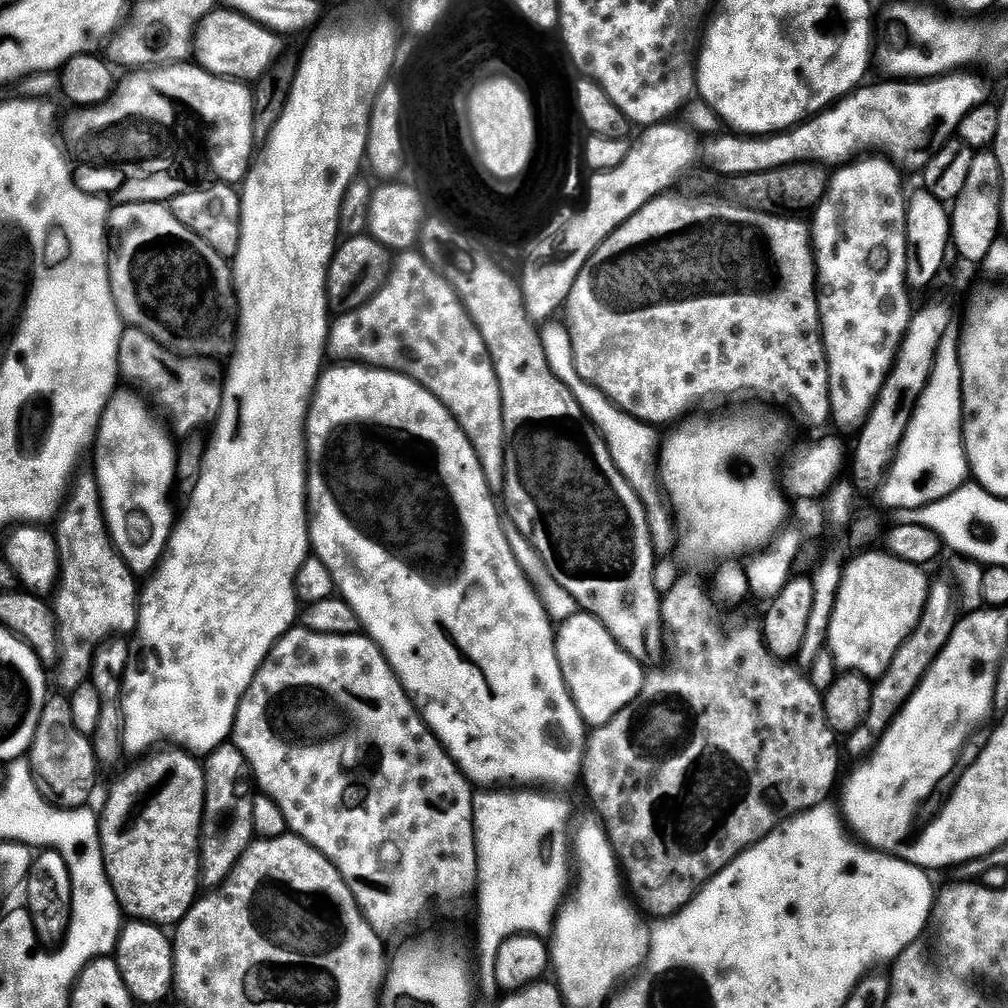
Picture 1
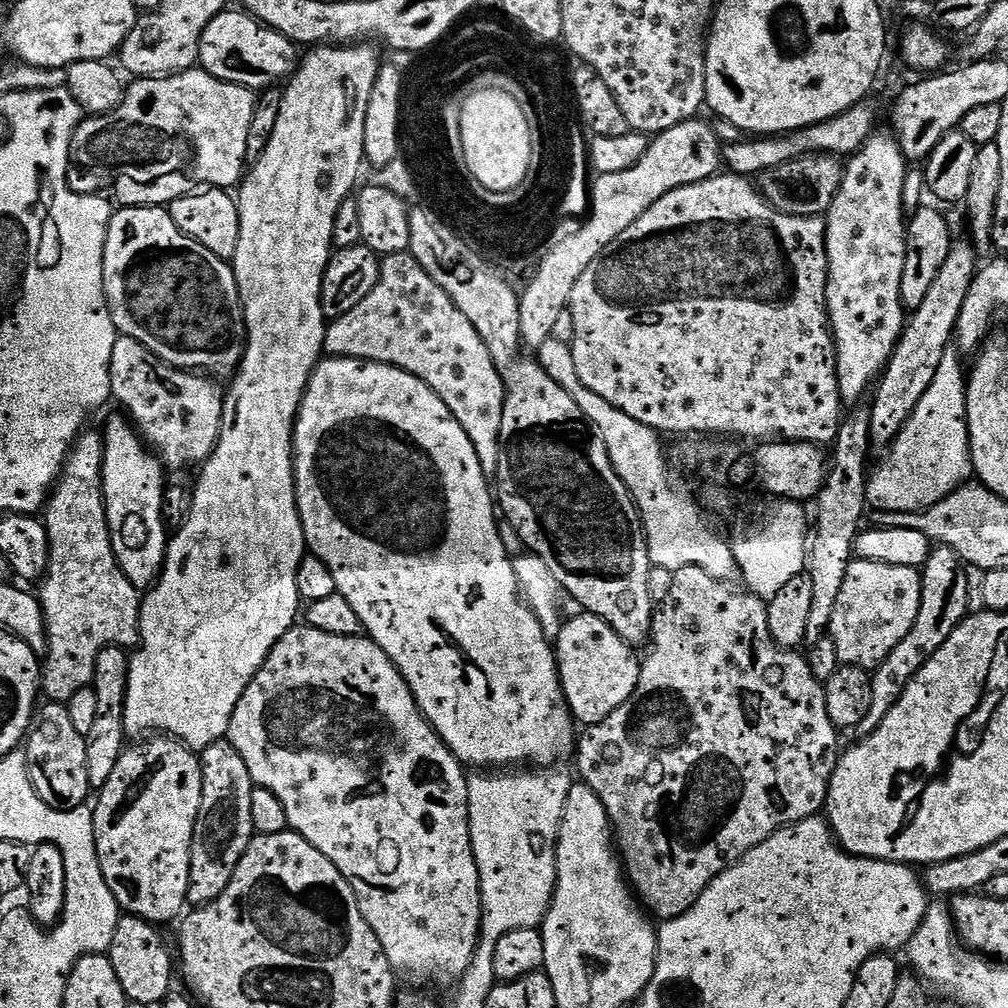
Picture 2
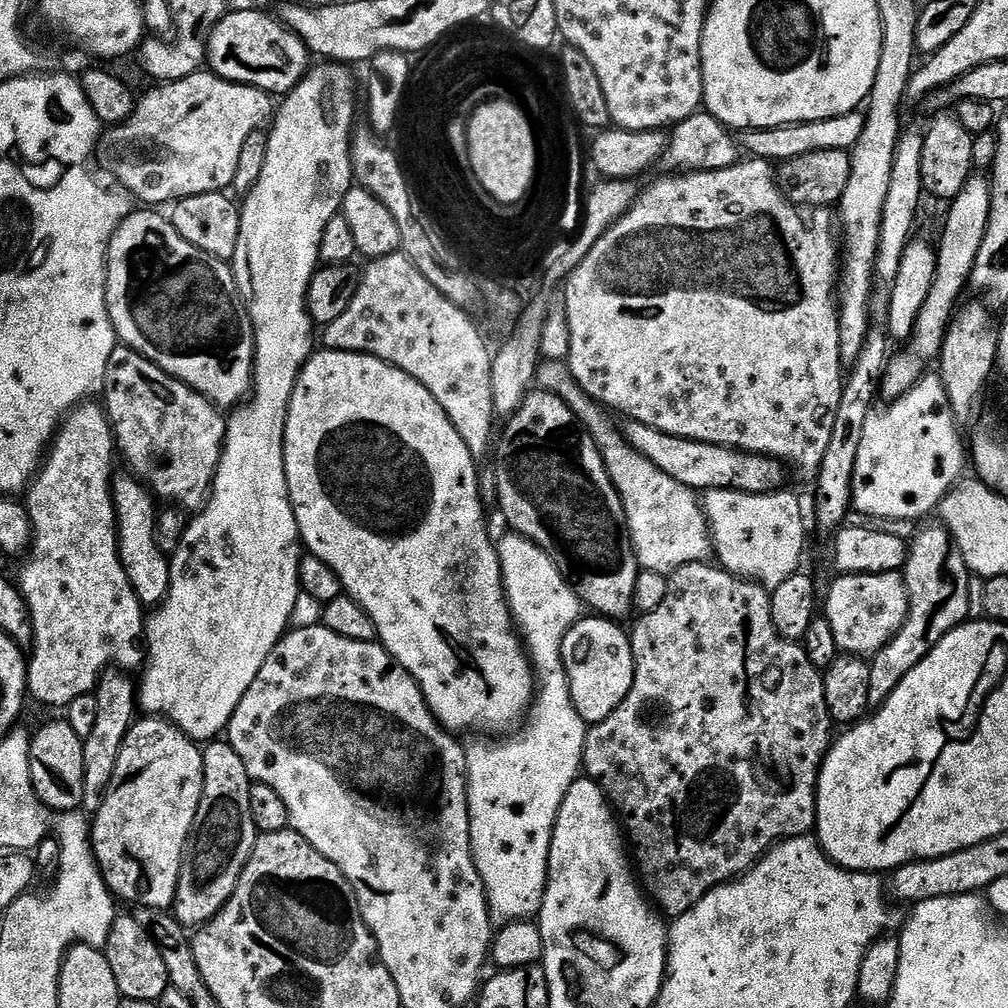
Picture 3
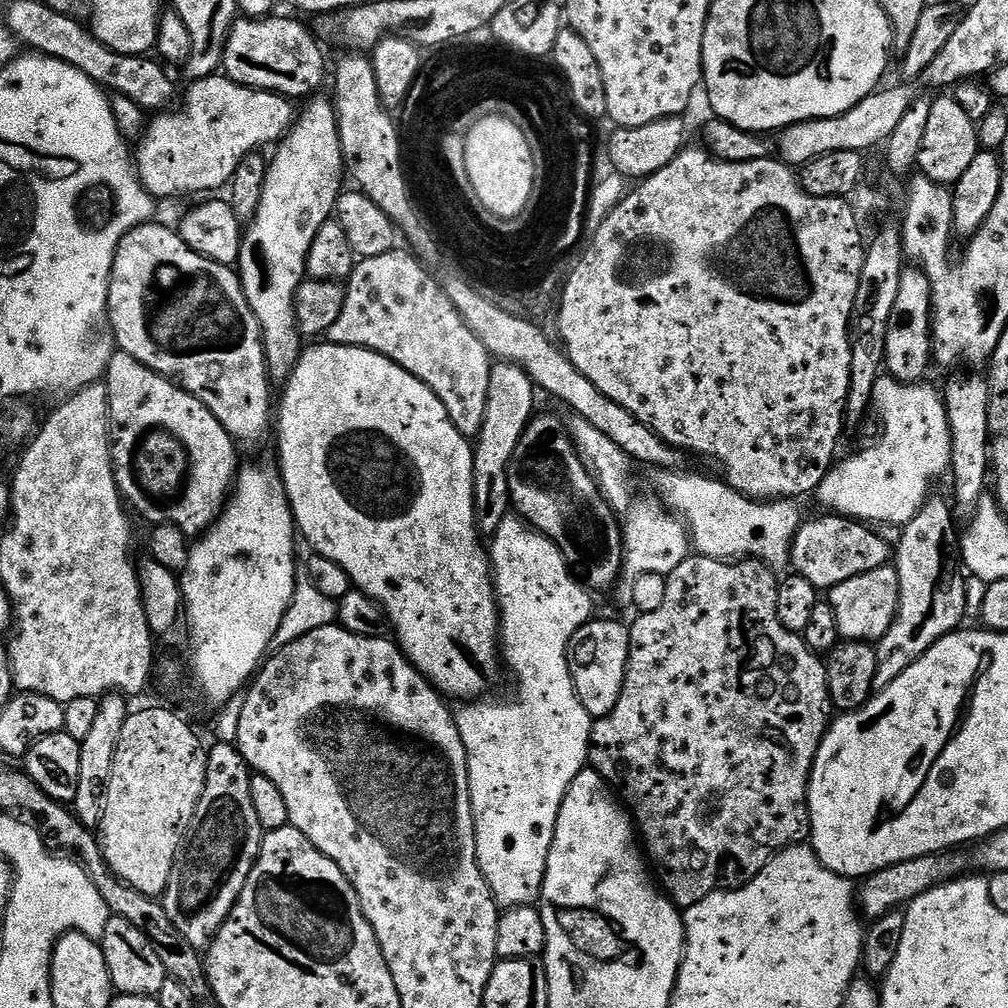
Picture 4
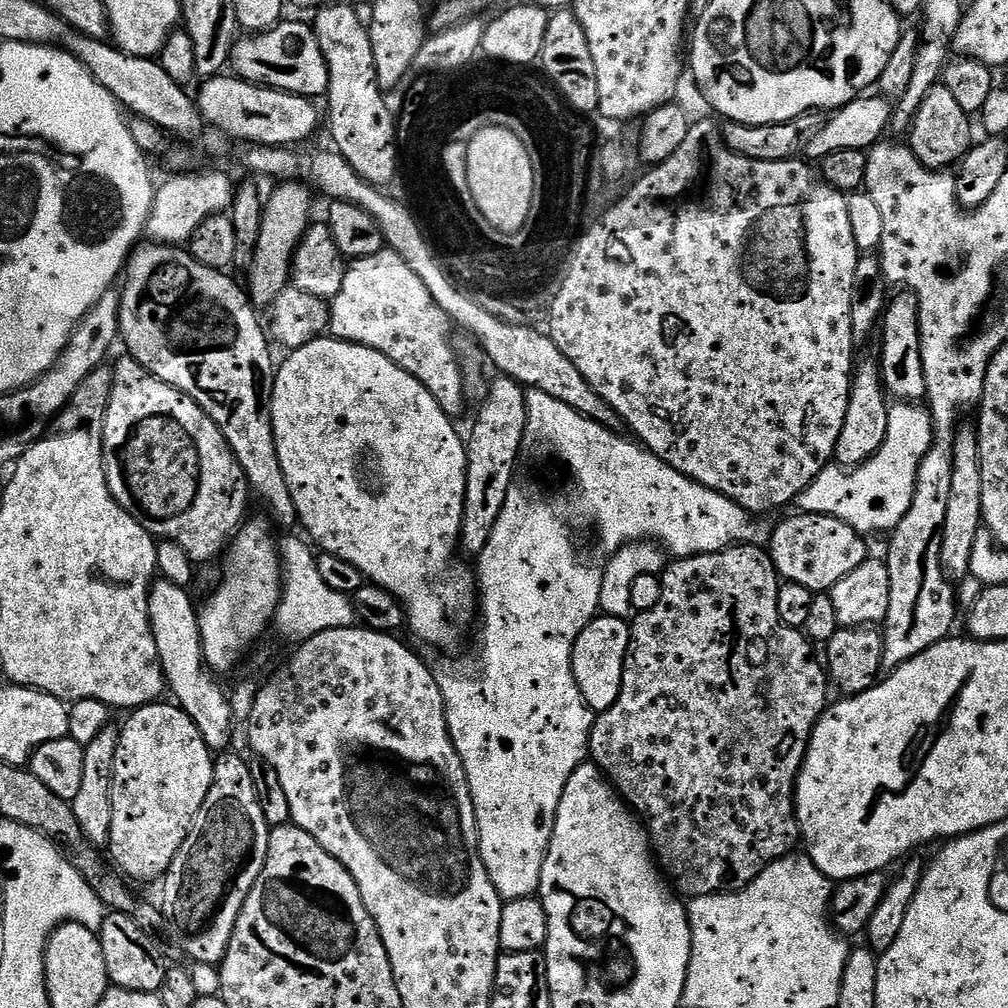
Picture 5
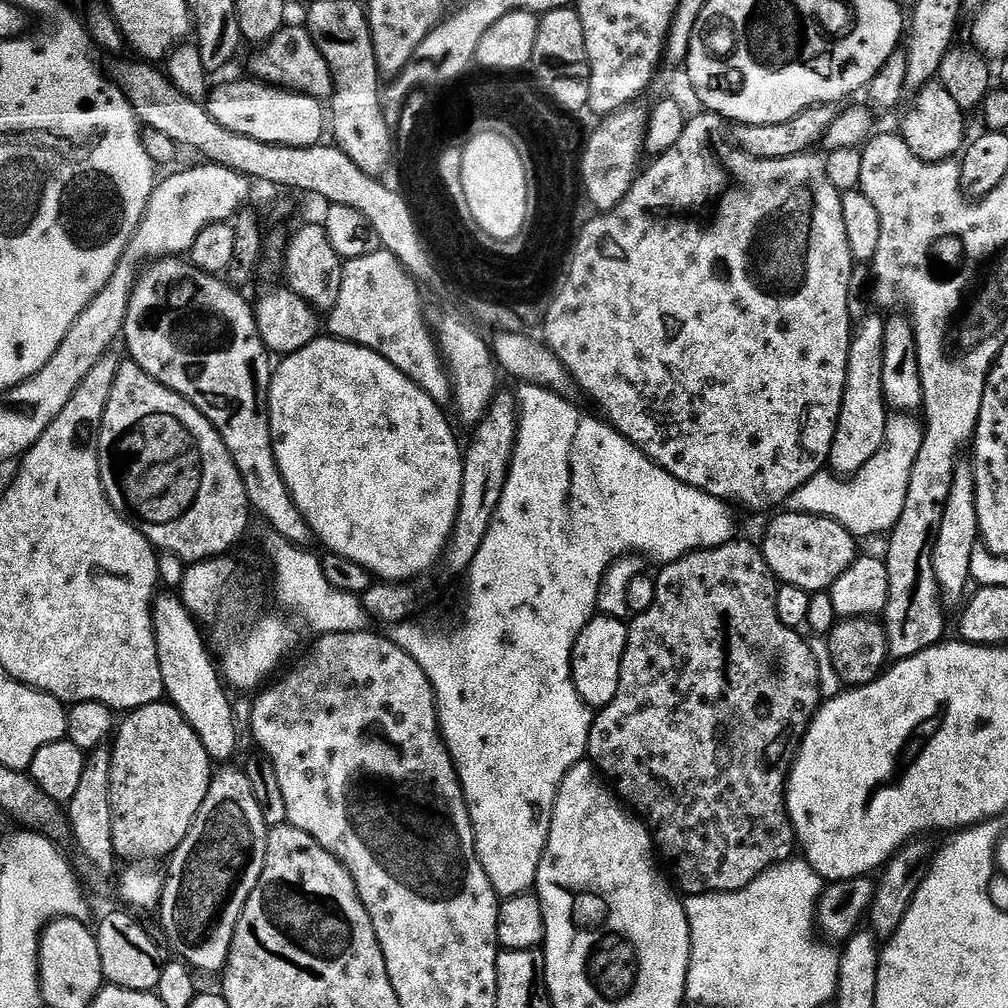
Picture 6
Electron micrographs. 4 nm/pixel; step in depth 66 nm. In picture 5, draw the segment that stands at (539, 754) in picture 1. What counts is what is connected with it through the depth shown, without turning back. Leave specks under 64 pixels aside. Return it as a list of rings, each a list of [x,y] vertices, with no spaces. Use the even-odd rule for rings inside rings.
[[[321,338],[301,348],[293,348],[287,353],[288,361],[277,367],[272,382],[272,429],[278,450],[278,462],[282,466],[282,474],[286,478],[286,486],[290,486],[290,494],[294,498],[296,515],[299,523],[304,524],[306,531],[312,535],[311,543],[317,549],[334,554],[350,566],[356,566],[364,575],[365,581],[384,588],[404,605],[407,627],[420,640],[433,644],[436,648],[452,648],[464,636],[468,623],[478,616],[478,585],[473,569],[456,561],[456,552],[460,543],[462,530],[462,514],[466,498],[466,470],[468,469],[468,453],[465,441],[460,441],[456,433],[453,417],[447,416],[438,406],[436,399],[422,386],[422,382],[414,379],[409,372],[402,370],[390,358],[378,354],[378,350],[370,350],[361,344],[351,344],[335,338]]]

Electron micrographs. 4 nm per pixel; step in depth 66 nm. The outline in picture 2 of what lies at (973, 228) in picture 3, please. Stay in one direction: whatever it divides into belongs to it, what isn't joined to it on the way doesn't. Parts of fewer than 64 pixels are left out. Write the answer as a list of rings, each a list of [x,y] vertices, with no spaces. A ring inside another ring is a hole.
[[[953,243],[948,257],[942,262],[942,270],[938,270],[938,278],[934,278],[934,286],[930,286],[922,306],[915,308],[907,317],[900,341],[896,343],[892,357],[884,365],[884,371],[871,397],[873,400],[872,408],[870,407],[870,440],[873,445],[891,445],[896,435],[904,429],[904,423],[912,416],[912,411],[916,409],[922,394],[926,394],[930,382],[934,382],[934,374],[945,352],[949,351],[951,344],[948,343],[953,343],[960,311],[978,271],[976,255],[977,251],[971,243]]]

